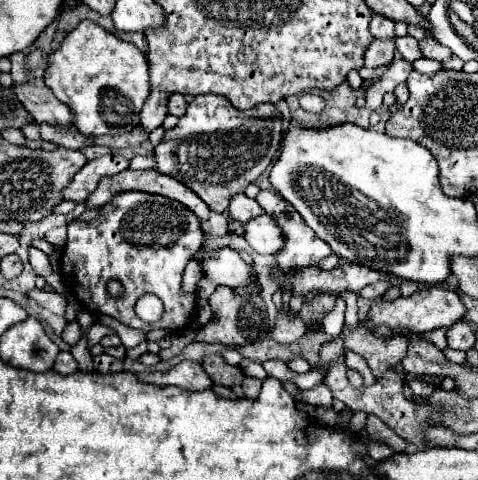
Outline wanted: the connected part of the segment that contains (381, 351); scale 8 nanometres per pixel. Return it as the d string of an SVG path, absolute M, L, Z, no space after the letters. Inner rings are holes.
M357 326L353 332L345 336L345 348L361 354L367 360L369 368L373 370L375 378L383 376L389 366L397 366L403 360L407 346L409 338L405 336L397 336L395 340L393 338L383 340L365 332L365 328L361 326Z

